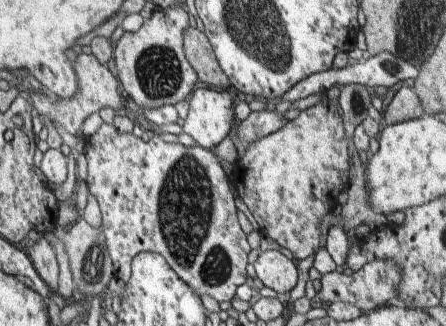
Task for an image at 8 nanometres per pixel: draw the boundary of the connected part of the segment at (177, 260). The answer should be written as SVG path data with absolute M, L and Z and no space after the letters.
M104 123L94 136L86 139L83 153L88 162L85 182L101 210L101 228L106 238L106 250L112 260L114 277L127 283L132 276L134 256L152 251L166 258L170 268L196 294L208 294L219 303L234 298L236 288L246 282L248 254L252 248L248 244L247 234L238 224L236 198L230 190L230 178L212 151L200 145L186 147L180 143L165 142L157 131L145 142L133 133L121 132L115 124Z

